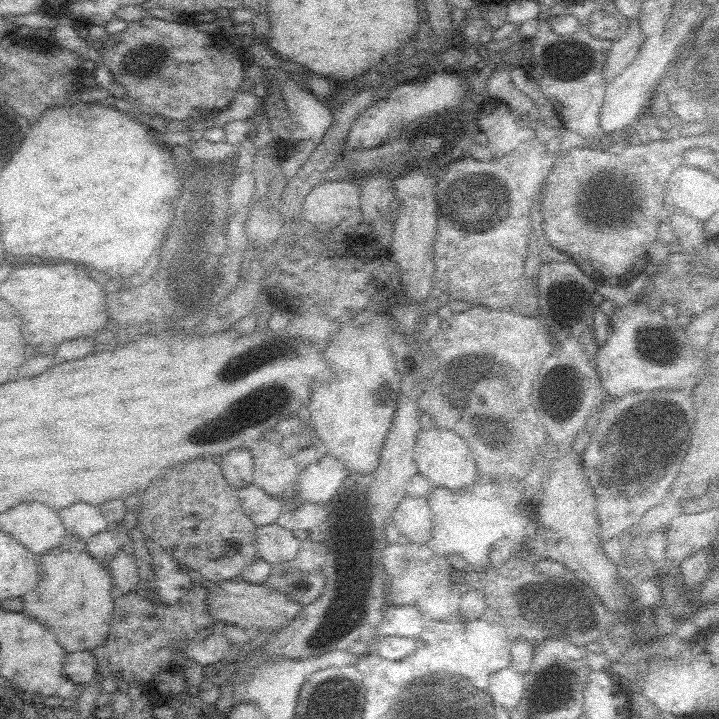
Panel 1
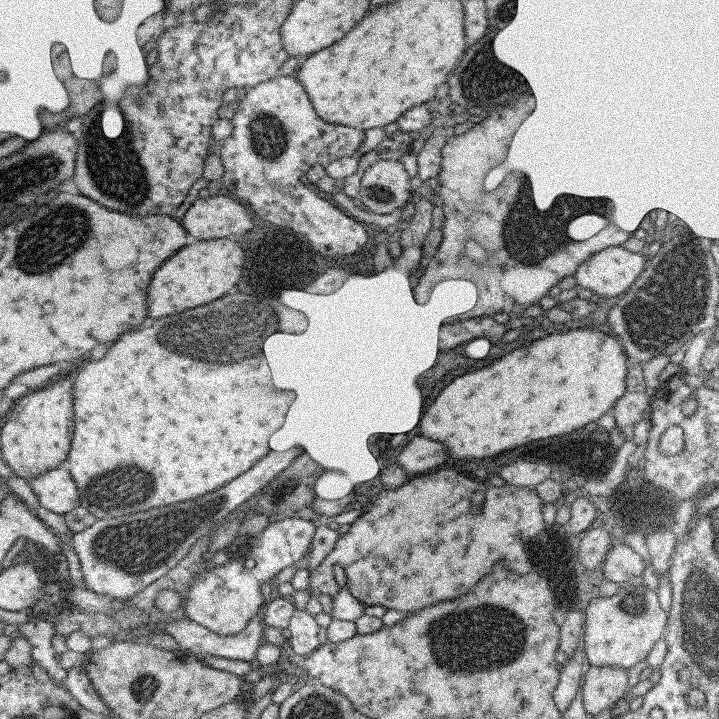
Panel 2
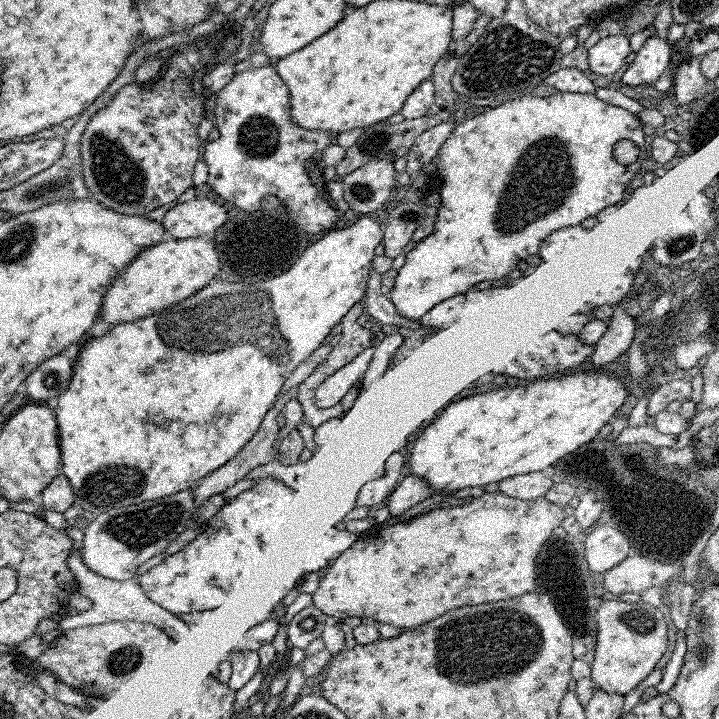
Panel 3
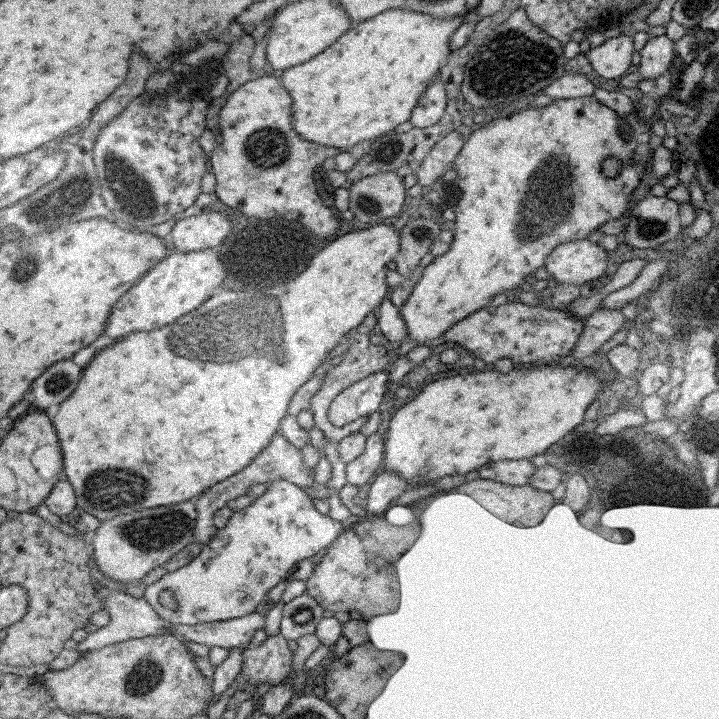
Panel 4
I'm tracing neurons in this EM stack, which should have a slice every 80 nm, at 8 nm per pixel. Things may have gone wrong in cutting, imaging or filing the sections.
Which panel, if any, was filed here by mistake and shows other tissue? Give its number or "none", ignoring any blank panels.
1

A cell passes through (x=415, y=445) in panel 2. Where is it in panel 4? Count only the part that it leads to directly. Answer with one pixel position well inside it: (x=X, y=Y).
(x=389, y=485)

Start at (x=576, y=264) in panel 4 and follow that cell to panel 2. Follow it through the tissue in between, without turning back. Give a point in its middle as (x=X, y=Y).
(x=608, y=274)

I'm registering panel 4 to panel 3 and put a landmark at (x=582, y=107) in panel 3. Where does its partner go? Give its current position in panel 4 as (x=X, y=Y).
(x=587, y=112)

